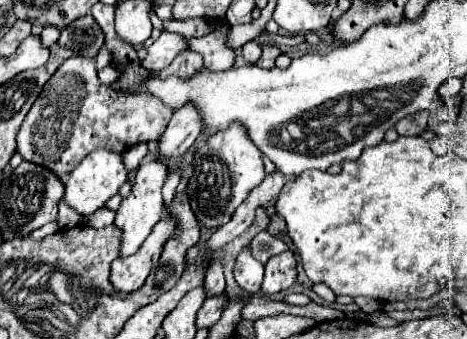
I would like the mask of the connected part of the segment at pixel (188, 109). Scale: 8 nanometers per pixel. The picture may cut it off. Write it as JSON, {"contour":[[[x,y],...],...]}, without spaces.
{"contour":[[[193,102],[183,104],[175,110],[165,134],[161,136],[159,144],[159,158],[165,160],[167,156],[181,156],[185,154],[191,144],[197,140],[197,136],[203,130],[203,118]]]}

